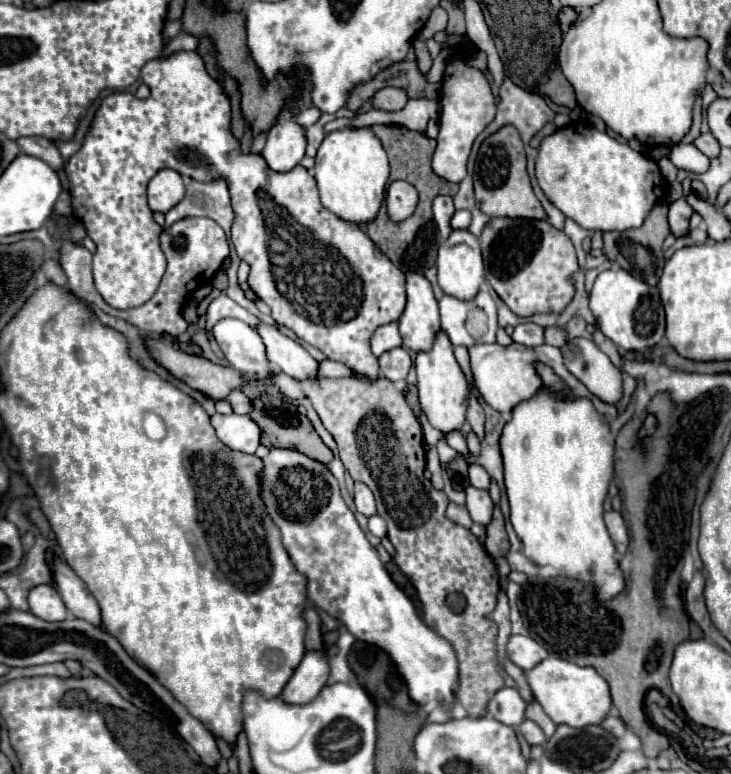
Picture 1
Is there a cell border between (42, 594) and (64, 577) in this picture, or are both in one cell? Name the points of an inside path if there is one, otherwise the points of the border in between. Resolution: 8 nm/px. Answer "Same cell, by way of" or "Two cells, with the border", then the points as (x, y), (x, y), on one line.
Two cells, with the border (53, 583), (54, 586), (56, 586), (57, 591), (61, 594), (61, 599), (64, 603), (64, 608), (68, 609), (69, 615)

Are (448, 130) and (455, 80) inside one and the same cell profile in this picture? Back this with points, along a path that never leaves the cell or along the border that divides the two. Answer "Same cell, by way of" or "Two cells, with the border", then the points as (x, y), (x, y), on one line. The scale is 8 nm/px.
Same cell, by way of (448, 104)

